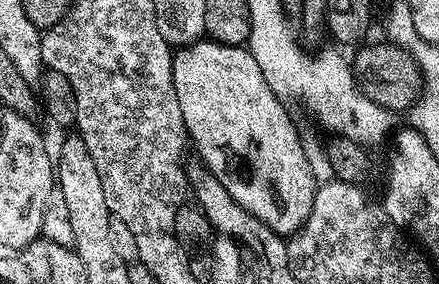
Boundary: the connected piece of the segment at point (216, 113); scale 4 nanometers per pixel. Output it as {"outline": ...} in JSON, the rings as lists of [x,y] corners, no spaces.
{"outline":[[[202,40],[190,46],[180,47],[173,56],[175,96],[179,96],[179,108],[183,112],[185,127],[192,149],[202,158],[204,169],[216,176],[219,184],[231,192],[231,196],[251,216],[263,220],[282,236],[292,236],[305,225],[315,200],[318,179],[313,179],[305,146],[297,135],[297,126],[285,111],[286,103],[271,92],[255,56],[244,45],[229,46],[226,42]]]}

